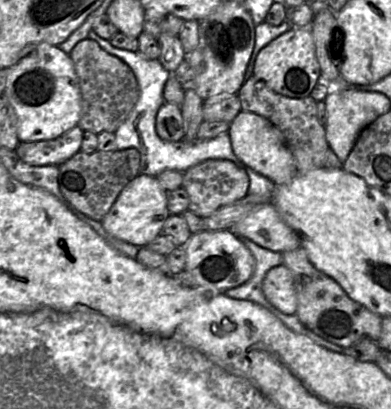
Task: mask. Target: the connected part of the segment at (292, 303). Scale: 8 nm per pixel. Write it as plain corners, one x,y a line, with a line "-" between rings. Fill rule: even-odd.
284,265
271,268
262,283
266,299
280,312
296,315
297,293
292,272

